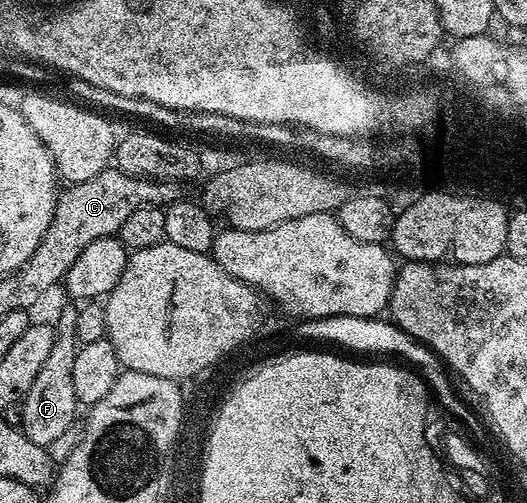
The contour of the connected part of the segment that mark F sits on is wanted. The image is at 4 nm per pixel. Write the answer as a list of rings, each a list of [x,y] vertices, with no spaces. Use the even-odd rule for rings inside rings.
[[[74,307],[67,308],[59,316],[59,321],[54,321],[55,341],[53,342],[53,350],[49,350],[49,358],[45,358],[44,365],[41,366],[40,373],[37,378],[33,378],[33,386],[29,386],[29,390],[23,395],[21,401],[21,409],[23,408],[23,424],[21,423],[21,431],[29,437],[33,442],[44,446],[52,446],[71,428],[71,423],[75,420],[75,408],[80,407],[79,400],[73,394],[73,358],[77,341],[75,339],[75,331],[77,330],[77,311]]]

